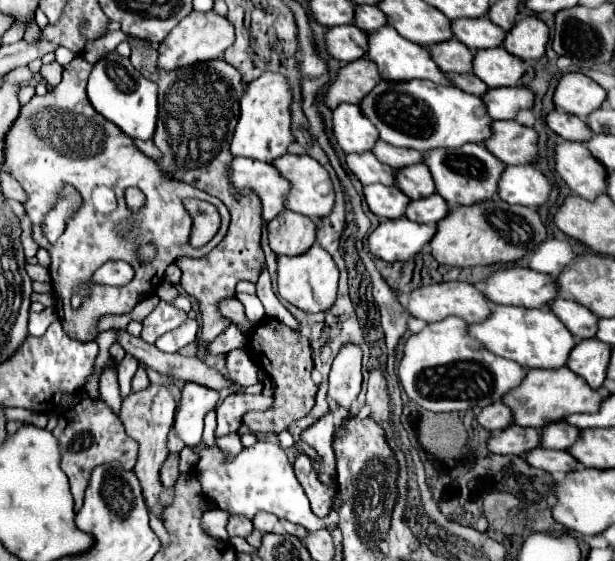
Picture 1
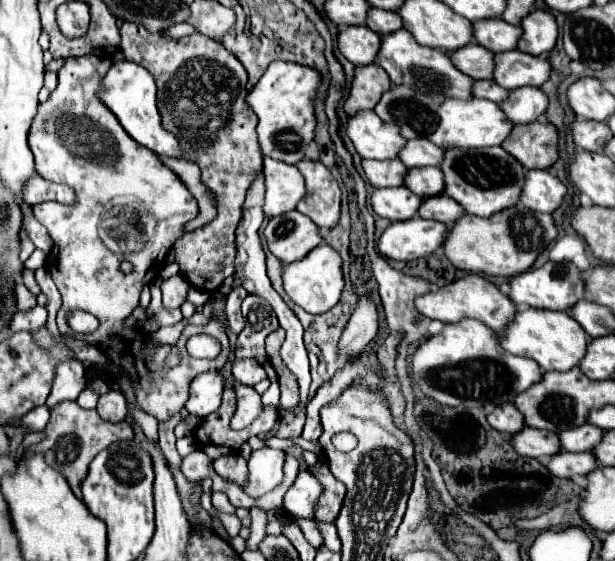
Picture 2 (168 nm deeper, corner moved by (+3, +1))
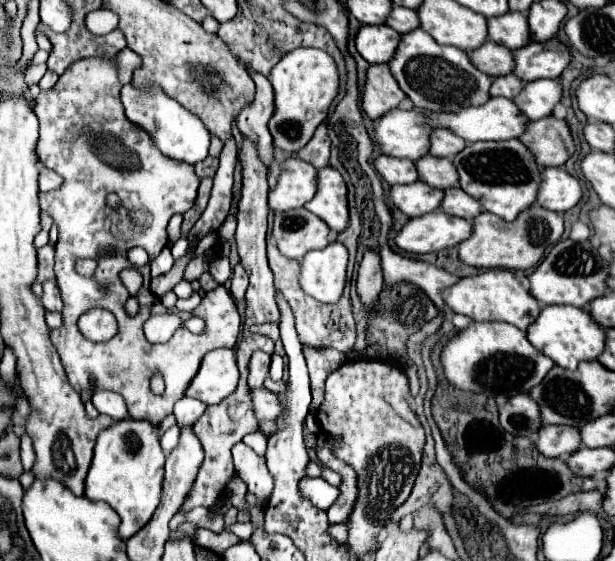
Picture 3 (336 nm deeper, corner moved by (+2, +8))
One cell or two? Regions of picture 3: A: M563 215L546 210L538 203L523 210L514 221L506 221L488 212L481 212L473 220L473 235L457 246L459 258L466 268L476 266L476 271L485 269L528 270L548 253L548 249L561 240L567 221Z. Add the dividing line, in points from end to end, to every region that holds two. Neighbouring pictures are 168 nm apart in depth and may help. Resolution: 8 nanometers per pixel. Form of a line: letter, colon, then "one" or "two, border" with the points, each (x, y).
A: one

